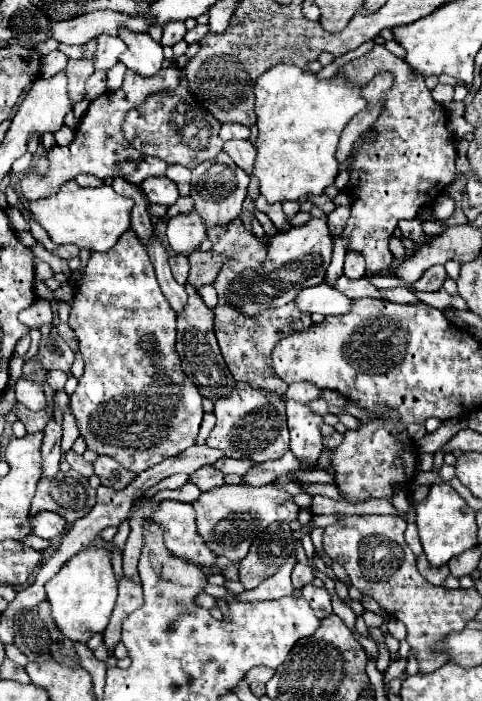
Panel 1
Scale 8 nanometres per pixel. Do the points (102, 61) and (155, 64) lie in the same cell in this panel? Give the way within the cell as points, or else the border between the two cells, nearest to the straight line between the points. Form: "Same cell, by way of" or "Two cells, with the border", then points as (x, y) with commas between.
Two cells, with the border (118, 36), (126, 43), (127, 46), (127, 52), (123, 53), (119, 57), (119, 61)

